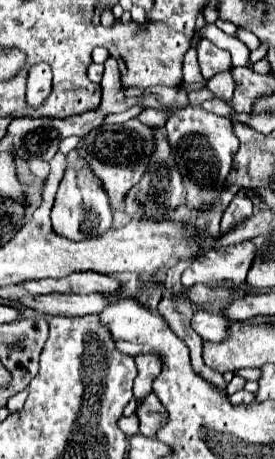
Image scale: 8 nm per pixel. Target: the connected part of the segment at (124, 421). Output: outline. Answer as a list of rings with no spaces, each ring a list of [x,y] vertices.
[[[133,413],[131,417],[121,417],[119,419],[119,427],[121,427],[121,431],[125,433],[125,435],[135,435],[135,433],[139,433],[139,423],[137,423],[137,415]]]

